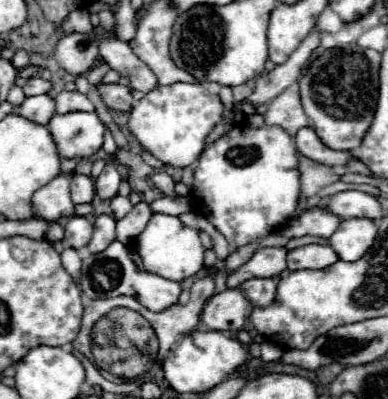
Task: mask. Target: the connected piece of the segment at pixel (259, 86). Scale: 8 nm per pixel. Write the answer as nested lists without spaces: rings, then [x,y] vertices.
[[[319,26],[313,28],[313,32],[301,42],[301,46],[289,56],[289,60],[285,64],[279,64],[279,66],[275,66],[275,70],[259,76],[253,94],[249,98],[245,98],[243,102],[251,104],[251,106],[261,106],[261,104],[267,104],[273,98],[277,98],[287,86],[291,86],[301,76],[301,68],[305,66],[305,62],[309,60],[311,52],[317,48],[317,44],[319,44]]]

